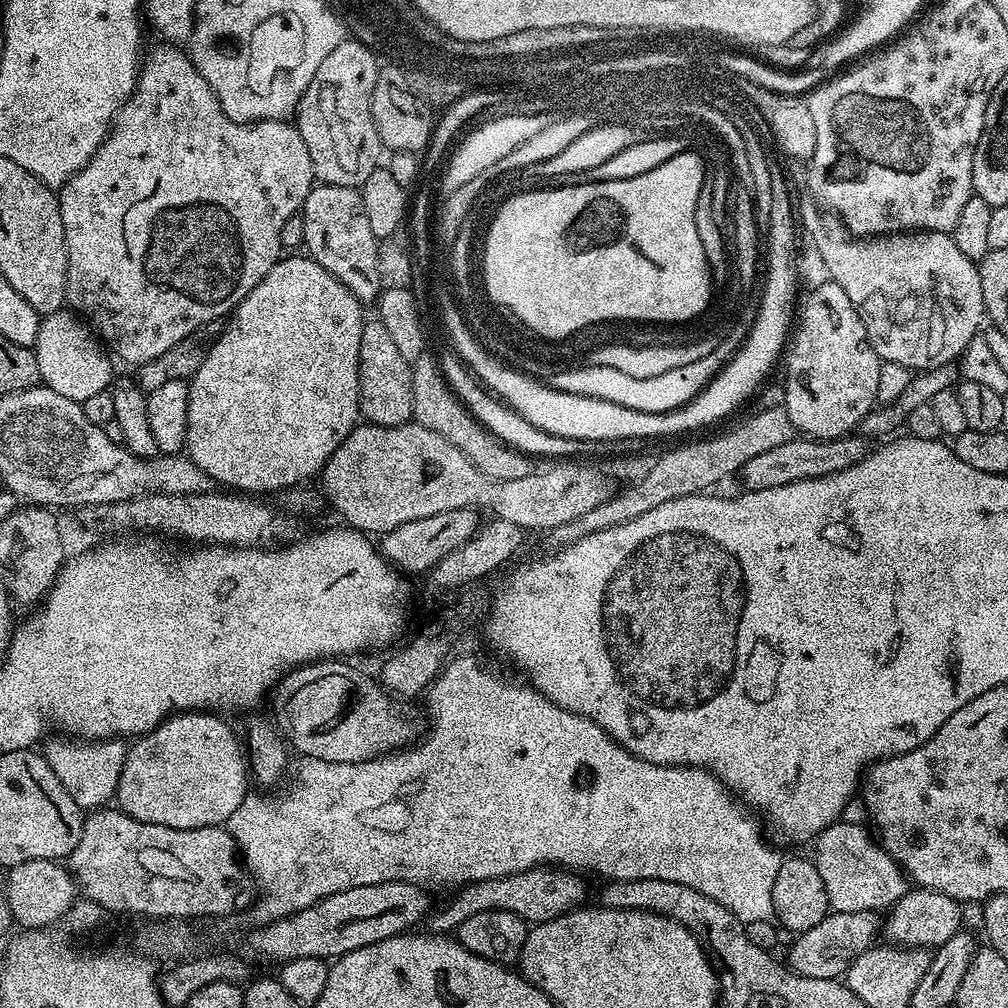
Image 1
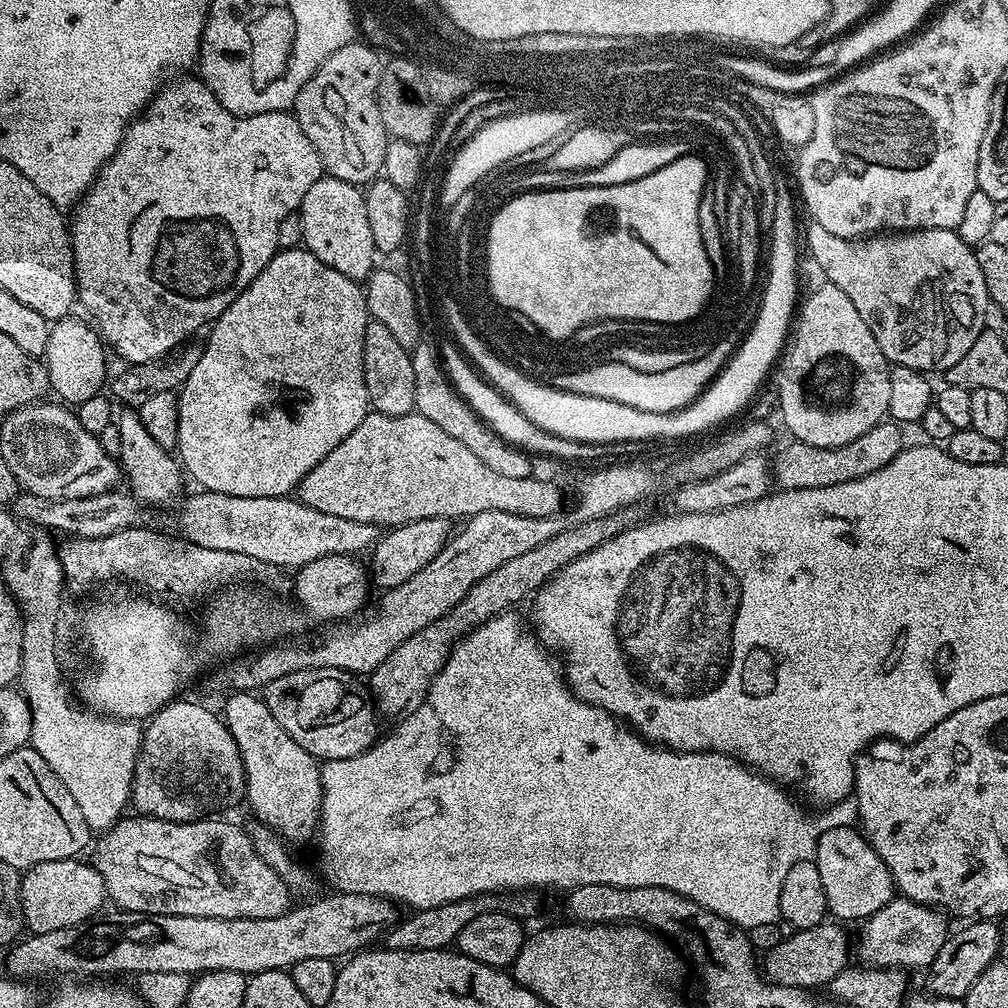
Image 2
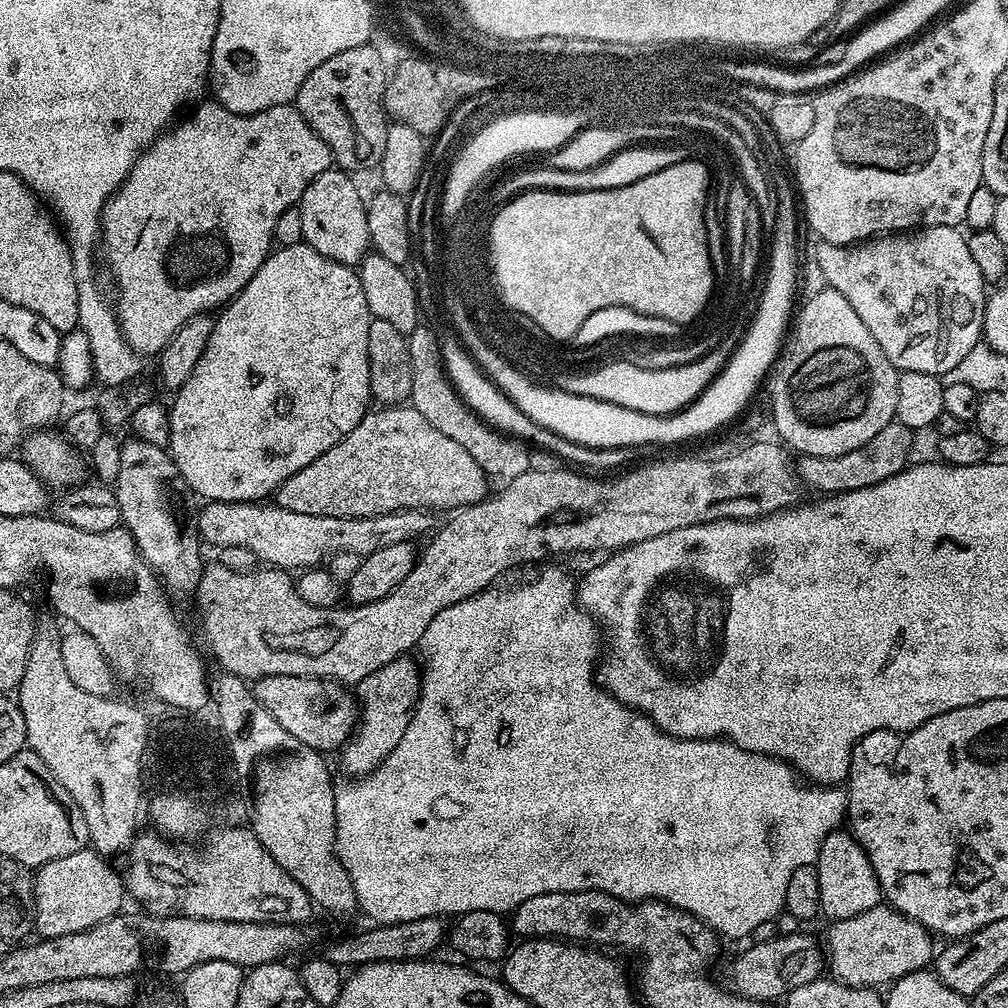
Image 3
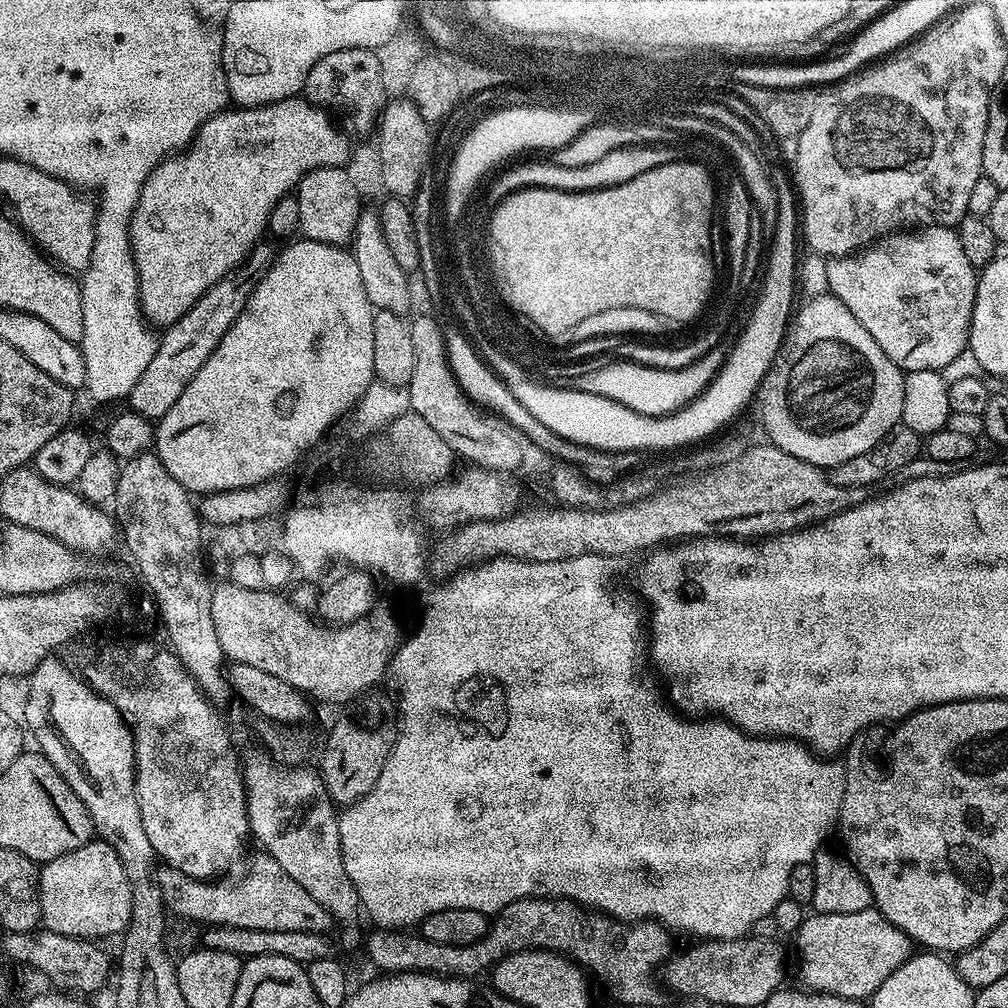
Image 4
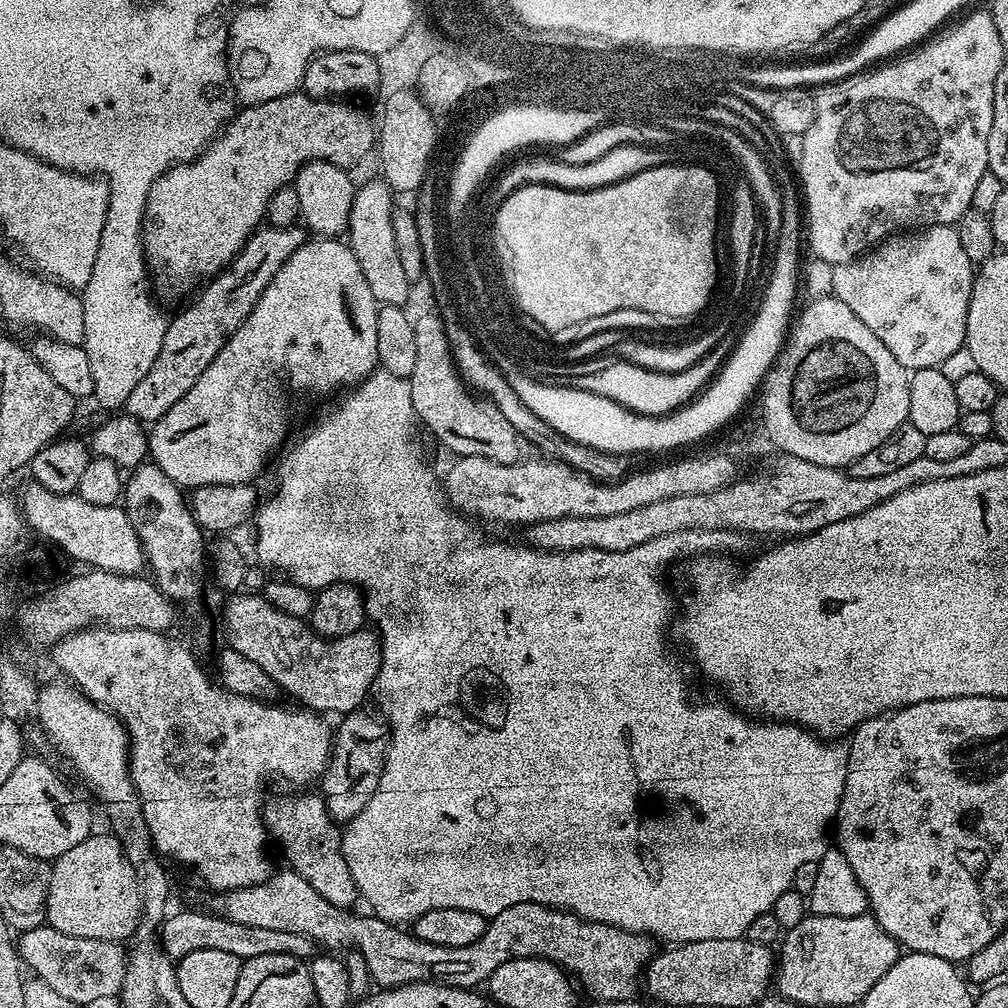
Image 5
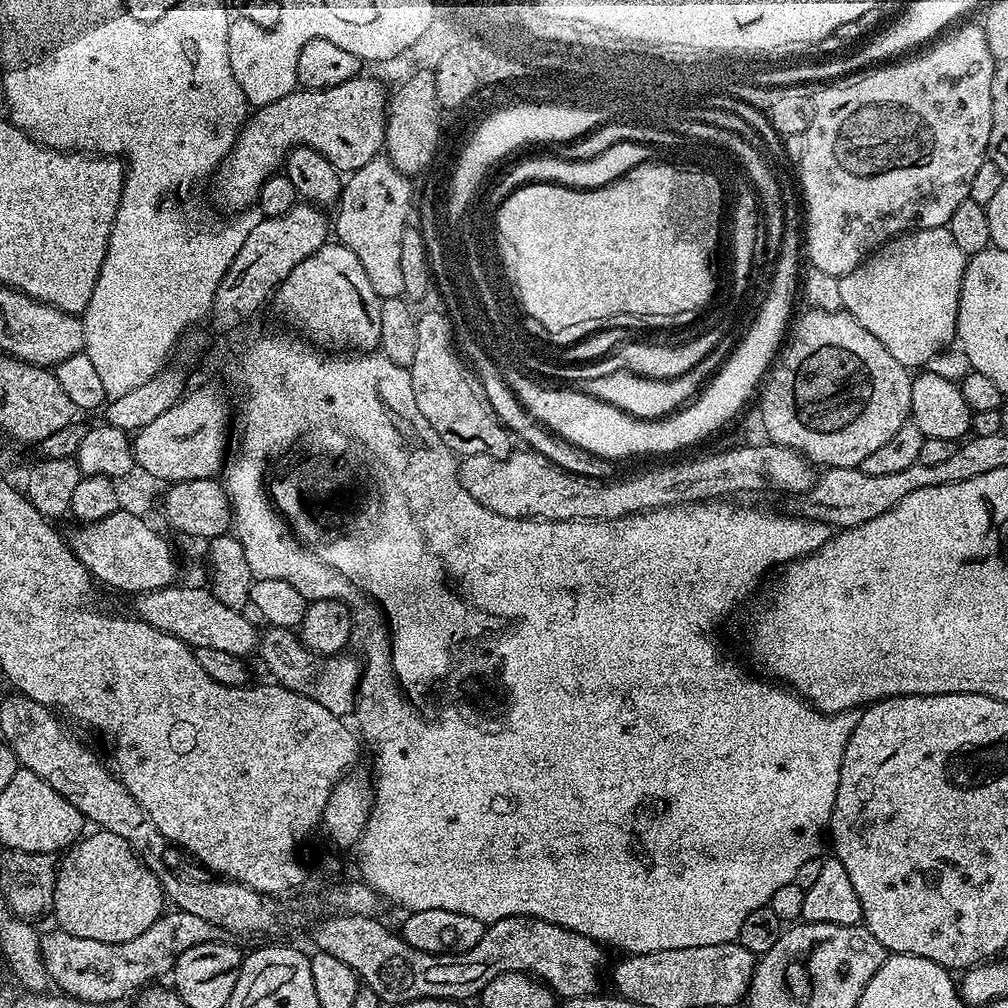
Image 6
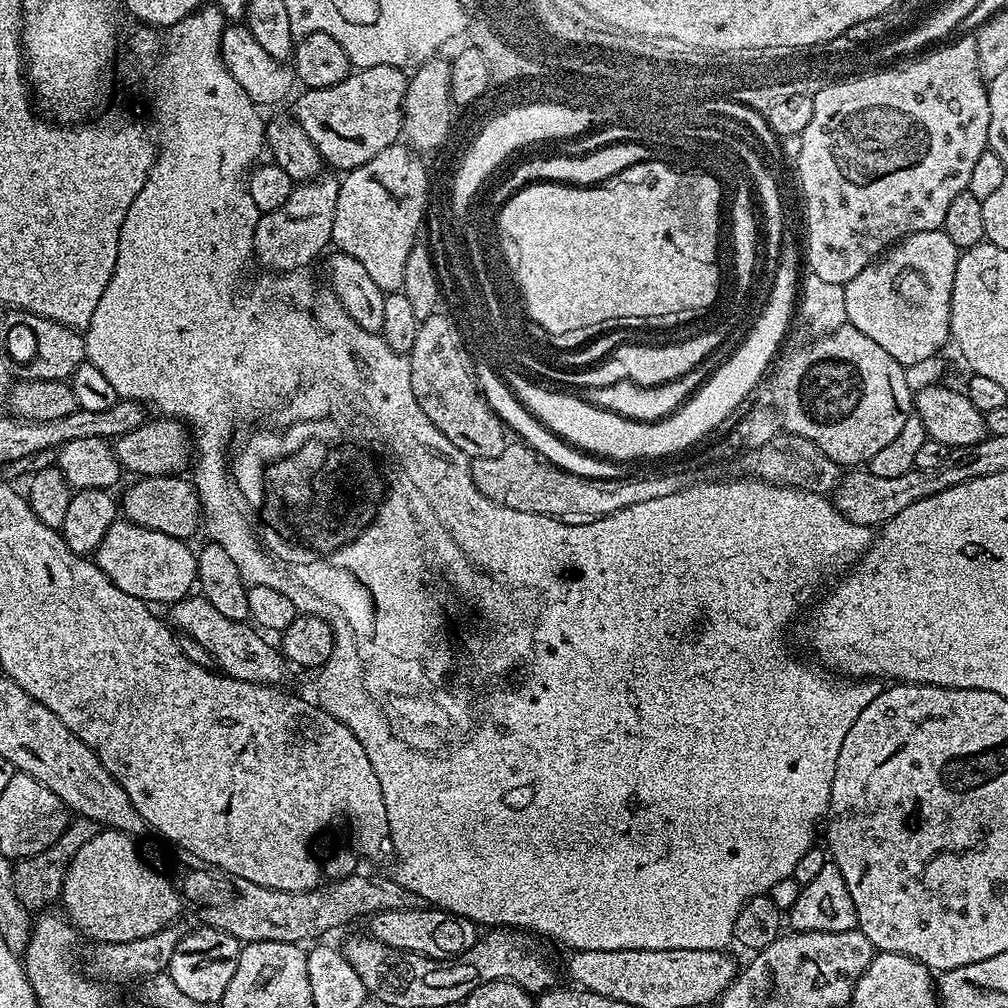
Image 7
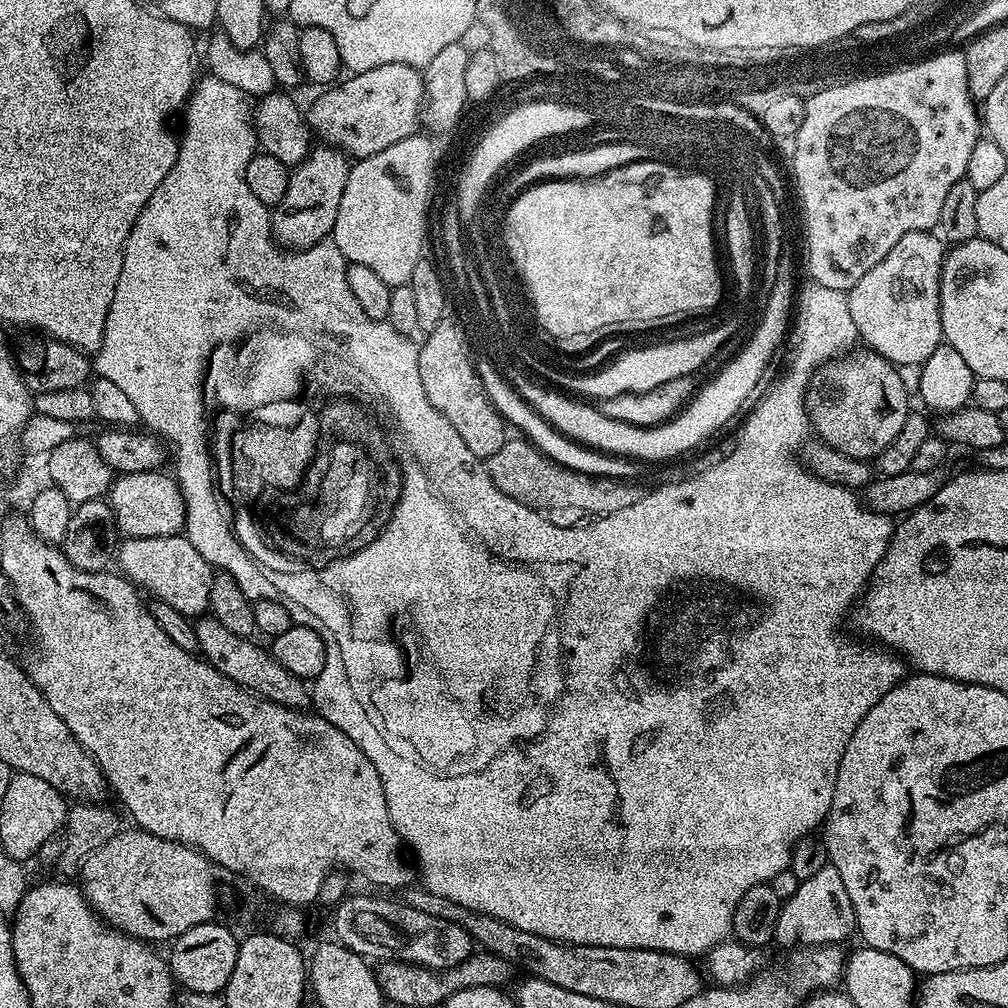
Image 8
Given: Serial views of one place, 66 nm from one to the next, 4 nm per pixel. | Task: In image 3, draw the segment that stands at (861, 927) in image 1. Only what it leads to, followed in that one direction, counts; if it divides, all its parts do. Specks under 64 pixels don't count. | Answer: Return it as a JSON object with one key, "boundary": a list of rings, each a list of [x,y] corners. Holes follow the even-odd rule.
{"boundary":[[[799,930],[788,935],[778,934],[770,942],[749,943],[749,948],[728,968],[727,983],[731,991],[751,1000],[779,1001],[787,996],[790,990],[798,990],[798,986],[806,986],[806,982],[821,979],[826,968],[825,949],[821,941],[819,944],[805,932]]]}

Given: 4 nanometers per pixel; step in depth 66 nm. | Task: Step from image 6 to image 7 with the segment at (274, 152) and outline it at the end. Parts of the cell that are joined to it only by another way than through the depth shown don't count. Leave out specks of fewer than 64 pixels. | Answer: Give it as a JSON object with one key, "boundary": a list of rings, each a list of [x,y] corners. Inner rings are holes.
{"boundary":[[[389,64],[386,66],[370,66],[369,68],[361,68],[353,71],[345,80],[338,82],[334,86],[326,86],[325,88],[309,88],[301,91],[301,96],[296,100],[296,112],[294,111],[294,119],[298,122],[298,126],[302,126],[302,130],[306,130],[306,135],[310,137],[310,142],[314,142],[314,146],[318,146],[320,155],[324,157],[329,165],[332,164],[336,168],[344,168],[343,170],[351,170],[362,166],[366,162],[370,162],[370,158],[374,158],[374,154],[382,154],[382,150],[386,150],[390,145],[397,143],[401,139],[404,130],[404,99],[406,98],[406,90],[408,89],[408,76],[399,68],[391,68]]]}

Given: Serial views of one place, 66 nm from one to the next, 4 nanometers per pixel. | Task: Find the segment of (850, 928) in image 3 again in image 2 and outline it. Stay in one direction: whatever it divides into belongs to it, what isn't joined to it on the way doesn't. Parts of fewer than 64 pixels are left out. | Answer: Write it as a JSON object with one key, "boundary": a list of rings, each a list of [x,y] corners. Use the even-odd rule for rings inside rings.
{"boundary":[[[893,898],[882,910],[878,910],[869,916],[867,920],[859,925],[860,941],[855,941],[854,952],[860,955],[859,963],[870,968],[899,968],[909,970],[908,968],[927,969],[934,962],[938,950],[948,940],[950,927],[946,921],[945,913],[935,908],[927,908],[924,904],[919,904],[913,900],[903,898]]]}

